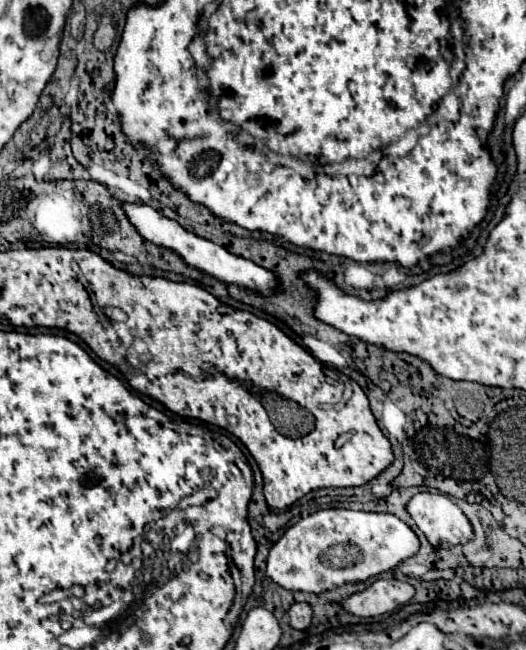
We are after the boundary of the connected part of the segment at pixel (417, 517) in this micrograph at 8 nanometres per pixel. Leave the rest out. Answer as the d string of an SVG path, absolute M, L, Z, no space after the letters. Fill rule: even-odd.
M420 492L413 496L407 504L407 512L409 512L409 516L415 520L415 524L419 526L419 530L427 536L427 540L433 546L443 544L443 542L449 542L449 544L465 544L473 536L473 530L471 530L471 524L467 520L467 516L445 494Z

